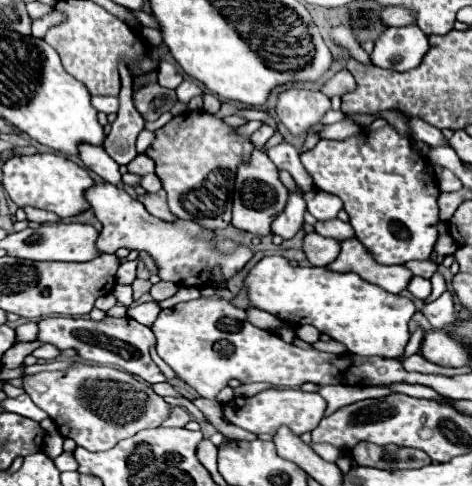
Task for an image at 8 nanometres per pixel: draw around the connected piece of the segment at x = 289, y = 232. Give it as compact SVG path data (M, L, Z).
M296 185L294 191L290 191L288 203L284 211L272 221L272 231L280 235L282 239L290 239L296 235L300 225L304 223L304 213L306 213L306 201L304 201L304 191Z

